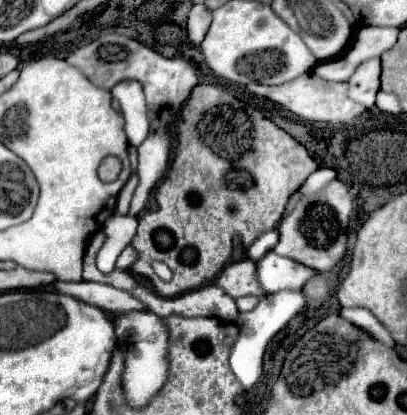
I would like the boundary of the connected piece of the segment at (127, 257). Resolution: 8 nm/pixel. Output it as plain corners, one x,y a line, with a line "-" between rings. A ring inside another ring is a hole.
128,245
116,261
115,269
128,269
138,258
132,245

